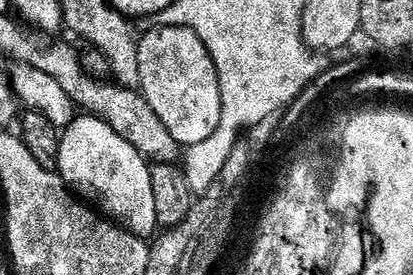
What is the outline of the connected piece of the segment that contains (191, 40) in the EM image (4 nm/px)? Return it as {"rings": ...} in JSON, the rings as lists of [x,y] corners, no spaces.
{"rings":[[[158,26],[149,28],[146,34],[139,38],[139,90],[145,95],[147,104],[155,108],[155,116],[167,124],[167,132],[175,136],[175,140],[183,148],[203,144],[211,132],[219,128],[221,119],[221,89],[219,88],[219,76],[203,40],[193,30],[185,26]]]}

